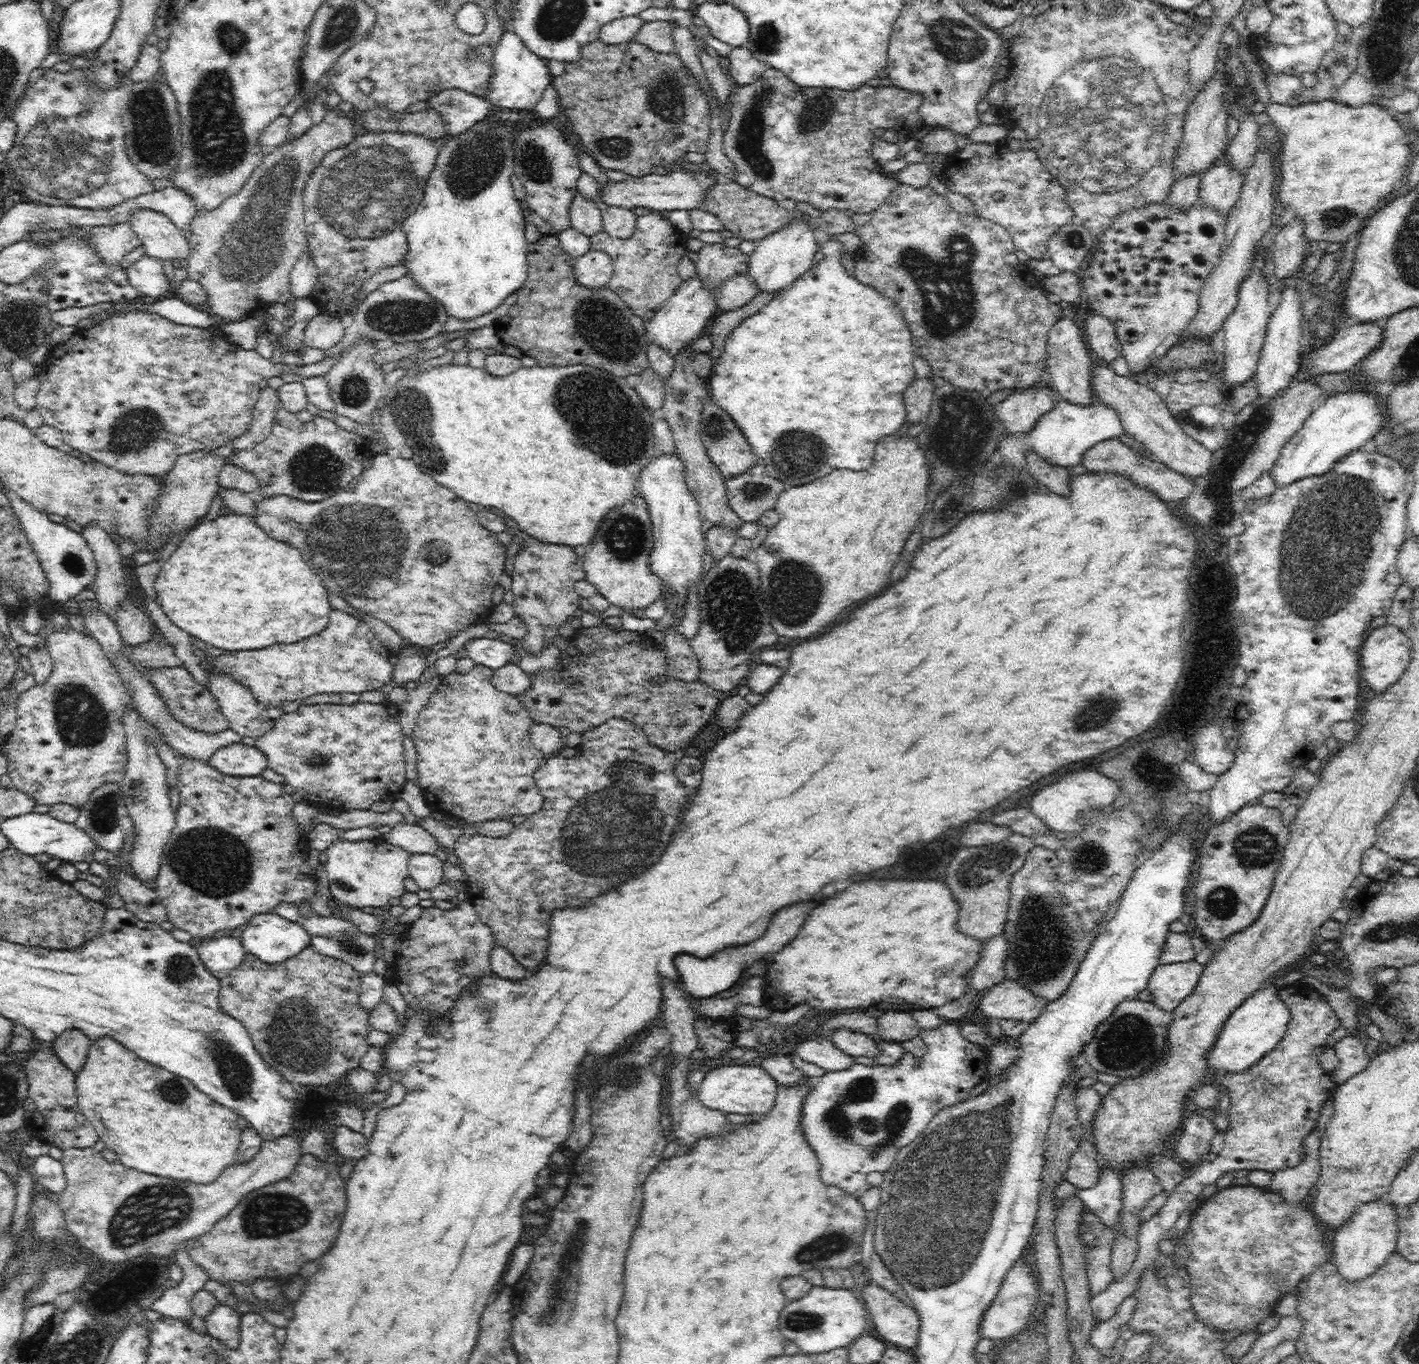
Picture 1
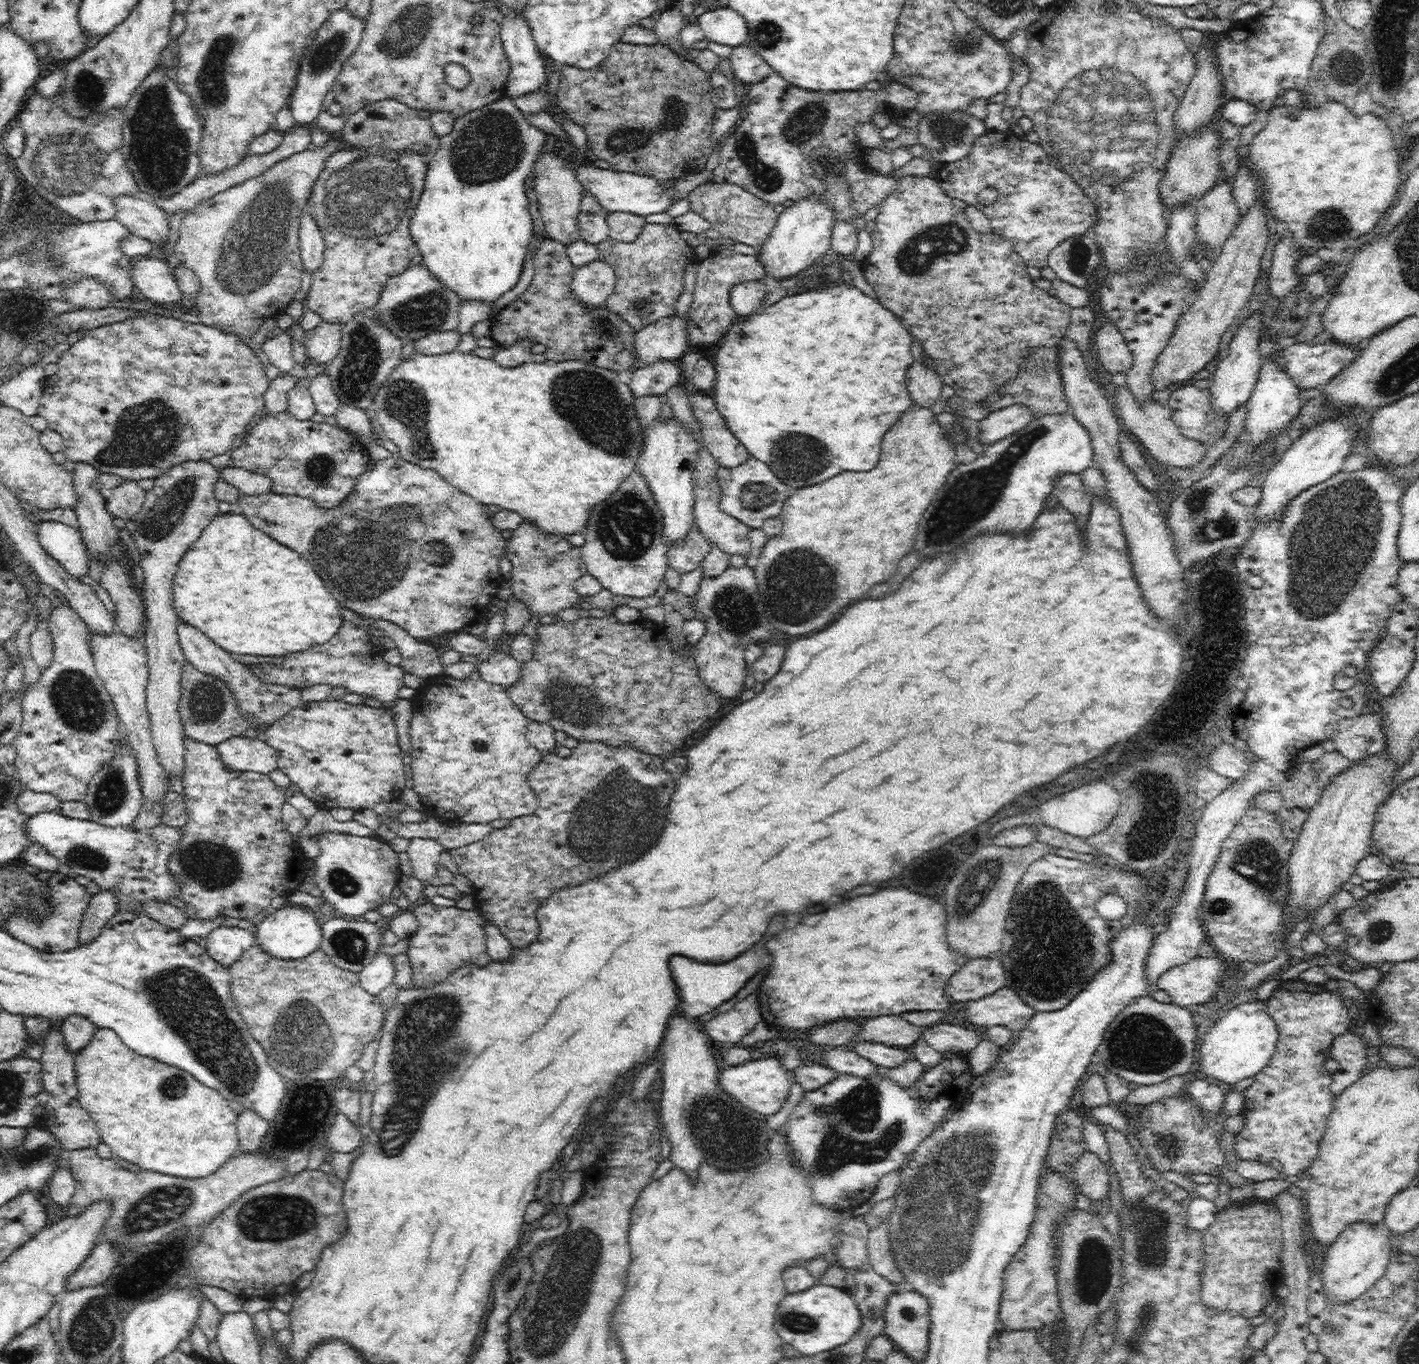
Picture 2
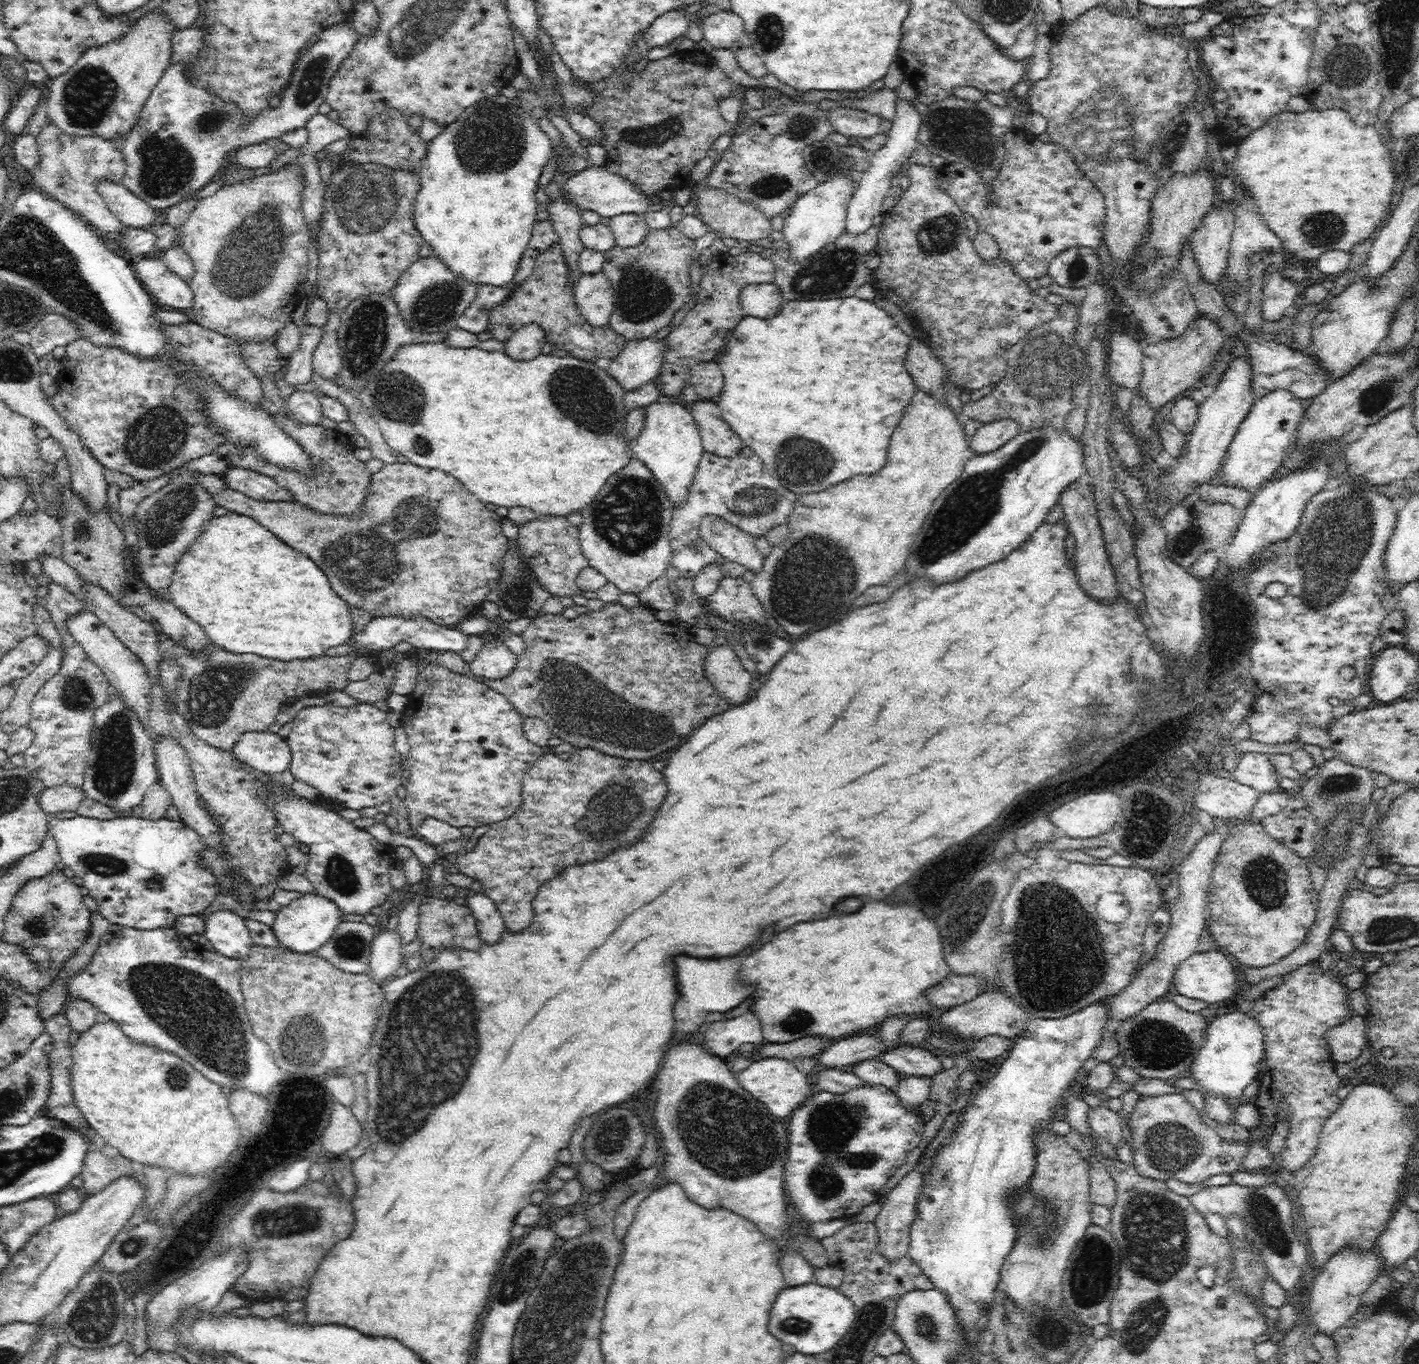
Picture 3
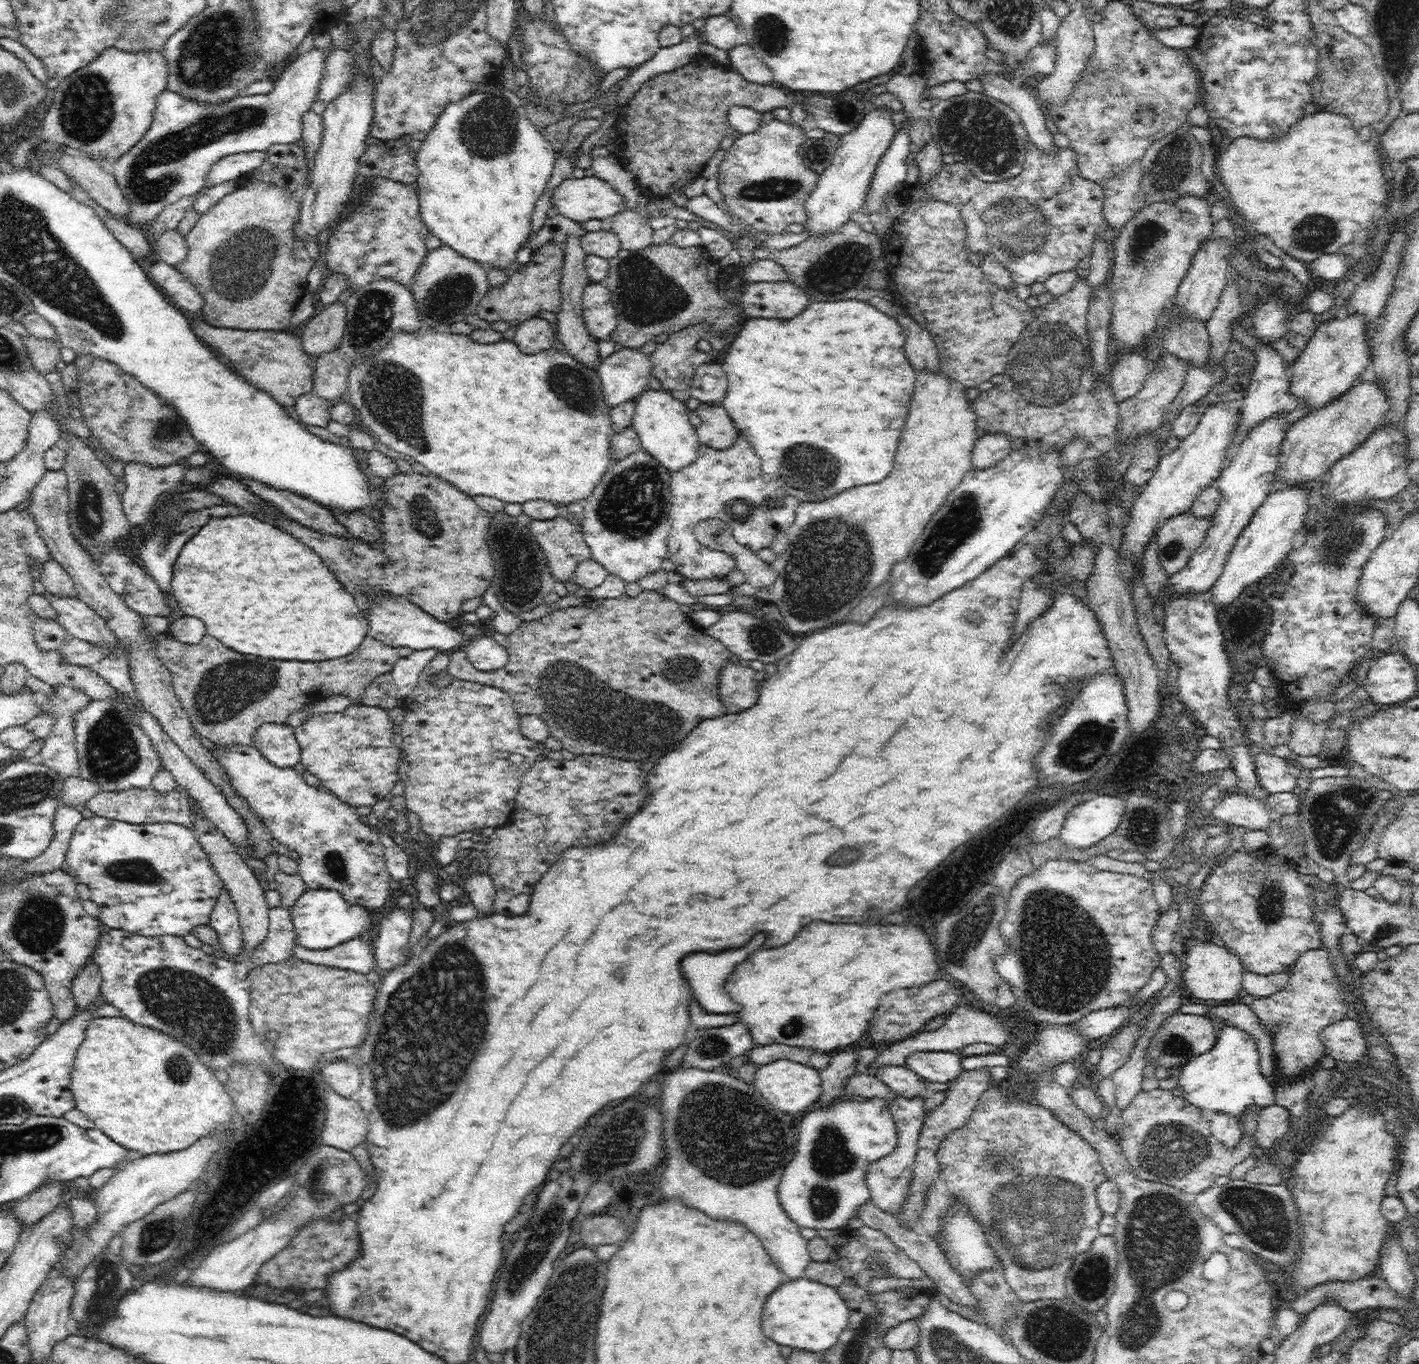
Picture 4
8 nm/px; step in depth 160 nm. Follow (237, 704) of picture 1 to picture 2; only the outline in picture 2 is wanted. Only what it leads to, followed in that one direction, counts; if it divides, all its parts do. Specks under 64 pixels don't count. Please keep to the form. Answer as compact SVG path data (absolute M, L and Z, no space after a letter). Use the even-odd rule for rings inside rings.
M180 620L177 636L187 663L192 664L199 672L221 678L222 682L228 684L228 687L235 695L242 715L246 715L250 721L256 723L256 726L254 726L256 732L259 733L261 731L260 726L262 724L272 724L303 703L300 689L290 689L278 684L261 682L260 678L252 673L248 666L242 664L240 660L236 660L232 653L228 653L220 646L214 644L198 628L194 628L194 626L190 626L190 624Z

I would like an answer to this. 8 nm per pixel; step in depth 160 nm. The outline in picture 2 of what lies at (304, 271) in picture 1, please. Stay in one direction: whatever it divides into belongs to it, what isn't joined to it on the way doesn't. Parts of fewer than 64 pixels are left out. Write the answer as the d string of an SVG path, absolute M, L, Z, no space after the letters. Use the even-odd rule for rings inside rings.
M307 210L300 216L299 247L304 270L312 274L323 263L325 244L318 225Z

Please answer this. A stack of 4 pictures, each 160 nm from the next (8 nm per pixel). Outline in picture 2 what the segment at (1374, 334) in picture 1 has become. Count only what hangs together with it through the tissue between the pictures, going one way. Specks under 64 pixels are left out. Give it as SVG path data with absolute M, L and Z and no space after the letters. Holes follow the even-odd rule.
M1322 338L1312 343L1296 343L1279 352L1279 365L1286 371L1293 383L1300 390L1308 388L1322 388L1327 385L1338 373L1341 373L1358 356L1362 344L1340 344L1333 338Z

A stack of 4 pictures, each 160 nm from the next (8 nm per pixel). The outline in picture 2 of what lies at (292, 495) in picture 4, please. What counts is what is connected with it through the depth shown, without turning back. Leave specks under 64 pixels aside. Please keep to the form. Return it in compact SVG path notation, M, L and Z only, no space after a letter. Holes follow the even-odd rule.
M227 466L221 469L221 478L238 488L240 494L258 496L271 492L272 479L266 475L256 474L249 470Z

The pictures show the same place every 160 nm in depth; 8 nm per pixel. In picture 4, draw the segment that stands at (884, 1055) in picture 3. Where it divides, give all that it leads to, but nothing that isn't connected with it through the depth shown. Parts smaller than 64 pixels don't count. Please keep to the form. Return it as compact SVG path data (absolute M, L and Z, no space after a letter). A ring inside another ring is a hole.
M926 1051L910 1054L904 1067L928 1082L950 1082L964 1071L961 1062L953 1051Z

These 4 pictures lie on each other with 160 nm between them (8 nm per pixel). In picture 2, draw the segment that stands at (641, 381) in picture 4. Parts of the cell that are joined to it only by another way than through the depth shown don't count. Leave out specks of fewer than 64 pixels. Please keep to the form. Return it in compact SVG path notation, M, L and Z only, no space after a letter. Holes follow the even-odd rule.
M687 314L664 316L654 324L644 326L635 334L634 346L637 367L658 360L679 362L688 352Z

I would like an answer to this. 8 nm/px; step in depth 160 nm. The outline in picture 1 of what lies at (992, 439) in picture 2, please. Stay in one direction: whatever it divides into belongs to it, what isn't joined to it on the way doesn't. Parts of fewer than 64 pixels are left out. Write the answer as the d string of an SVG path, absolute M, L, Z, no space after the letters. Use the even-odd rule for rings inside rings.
M1048 385L1014 389L995 405L996 417L1010 434L1027 433L1045 413L1054 408L1054 390Z

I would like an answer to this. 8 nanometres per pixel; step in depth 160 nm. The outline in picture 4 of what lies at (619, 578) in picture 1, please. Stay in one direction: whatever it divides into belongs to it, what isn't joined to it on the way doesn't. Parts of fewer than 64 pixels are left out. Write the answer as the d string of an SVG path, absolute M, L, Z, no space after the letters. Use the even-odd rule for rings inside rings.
M644 449L638 450L609 466L602 475L598 486L582 502L584 520L582 537L592 553L592 559L627 582L639 582L639 578L660 569L660 564L668 558L668 537L671 531L669 512L671 509L671 474L660 461Z

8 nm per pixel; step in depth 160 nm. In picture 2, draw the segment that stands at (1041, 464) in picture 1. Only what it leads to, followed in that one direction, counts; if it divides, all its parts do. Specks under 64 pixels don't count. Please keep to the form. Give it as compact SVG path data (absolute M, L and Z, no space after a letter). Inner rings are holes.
M1068 473L1058 476L1054 480L1054 496L1059 498L1061 503L1070 514L1076 516L1080 530L1086 528L1090 518L1090 506L1092 506L1092 495L1086 492L1082 483L1081 475Z

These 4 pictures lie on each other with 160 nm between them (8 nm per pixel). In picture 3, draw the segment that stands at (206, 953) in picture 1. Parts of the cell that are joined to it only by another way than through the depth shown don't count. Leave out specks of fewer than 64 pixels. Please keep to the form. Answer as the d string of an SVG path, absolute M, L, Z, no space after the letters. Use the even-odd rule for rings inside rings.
M218 911L205 918L205 925L203 936L212 942L216 951L230 958L245 958L253 943L244 917L232 911Z

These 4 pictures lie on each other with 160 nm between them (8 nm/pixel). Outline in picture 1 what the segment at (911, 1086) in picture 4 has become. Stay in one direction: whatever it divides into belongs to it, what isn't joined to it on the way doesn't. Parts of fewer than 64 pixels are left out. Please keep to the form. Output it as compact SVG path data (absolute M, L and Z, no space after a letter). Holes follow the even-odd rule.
M806 1035L804 1038L800 1038L796 1042L794 1052L802 1060L812 1062L827 1071L848 1068L855 1063L854 1057L840 1051L830 1039L824 1038L823 1035Z

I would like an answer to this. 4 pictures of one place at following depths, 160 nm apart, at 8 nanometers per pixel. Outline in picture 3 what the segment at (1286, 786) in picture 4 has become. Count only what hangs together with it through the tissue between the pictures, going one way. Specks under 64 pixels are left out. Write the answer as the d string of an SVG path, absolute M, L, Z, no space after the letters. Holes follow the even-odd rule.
M1244 752L1240 756L1240 764L1232 773L1234 780L1240 784L1251 786L1258 792L1270 792L1280 790L1281 775L1270 763L1267 754L1259 752Z

